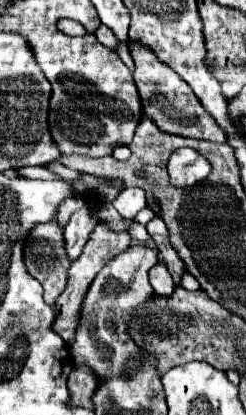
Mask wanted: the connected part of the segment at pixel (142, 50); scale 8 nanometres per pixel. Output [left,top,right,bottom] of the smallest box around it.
[128,45,228,143]

